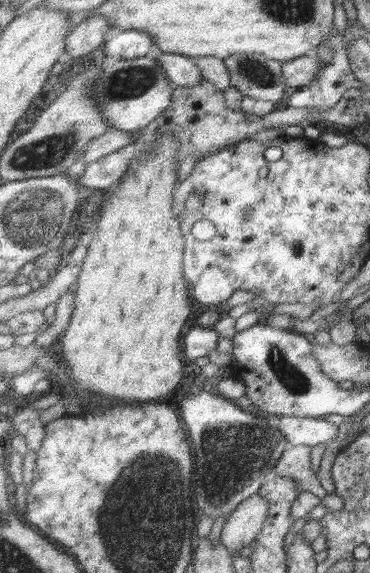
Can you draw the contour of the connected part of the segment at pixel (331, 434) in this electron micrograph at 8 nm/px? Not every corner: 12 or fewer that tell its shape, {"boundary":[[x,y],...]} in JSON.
{"boundary":[[281,415],[291,444],[315,446],[337,436],[337,424],[323,418]]}

